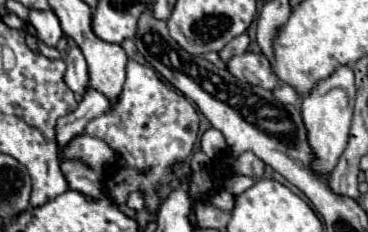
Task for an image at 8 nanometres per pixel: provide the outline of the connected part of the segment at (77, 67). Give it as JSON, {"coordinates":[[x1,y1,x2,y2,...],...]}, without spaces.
{"coordinates":[[72,46,68,52,66,52,66,74,64,74,64,82,68,84,68,88,72,92,78,92,82,94,86,90,86,84,88,84,88,66,86,66,86,60,84,60,84,54,78,46]]}

